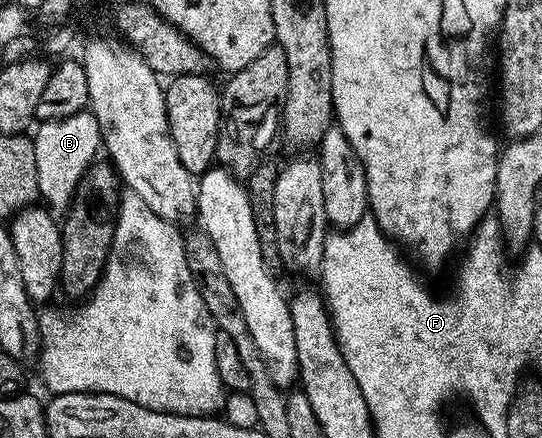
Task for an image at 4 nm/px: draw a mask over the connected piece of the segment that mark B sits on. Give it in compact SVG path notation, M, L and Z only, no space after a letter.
M85 109L70 117L49 119L41 122L39 126L35 128L36 135L31 136L34 145L34 165L38 165L39 198L53 212L64 213L76 197L76 188L79 187L80 180L97 158L96 150L101 150L98 121L91 110Z

